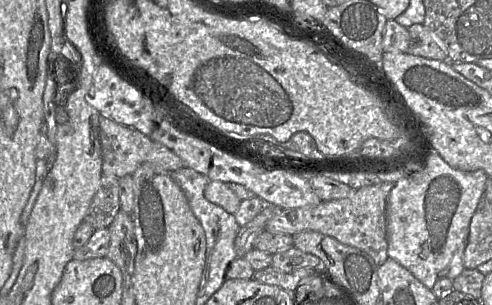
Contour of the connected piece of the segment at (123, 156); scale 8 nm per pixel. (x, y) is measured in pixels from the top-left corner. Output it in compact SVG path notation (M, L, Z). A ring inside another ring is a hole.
M100 117L99 139L101 144L103 175L112 175L118 178L132 175L145 162L156 163L167 172L184 167L180 157L163 144L153 141L134 128L116 123L108 117Z

